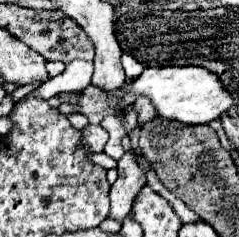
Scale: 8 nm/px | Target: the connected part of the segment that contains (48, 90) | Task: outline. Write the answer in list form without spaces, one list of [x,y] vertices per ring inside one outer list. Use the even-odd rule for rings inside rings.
[[[69,62],[63,70],[63,74],[47,80],[45,84],[41,84],[33,94],[49,100],[51,96],[63,94],[63,92],[77,92],[79,88],[85,88],[91,82],[91,74],[93,74],[93,64],[91,62]]]

